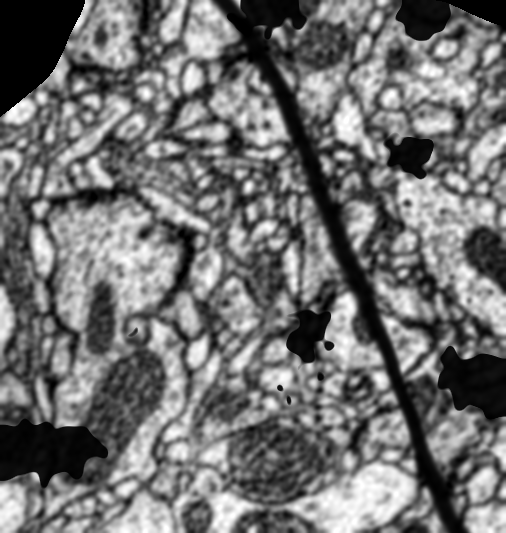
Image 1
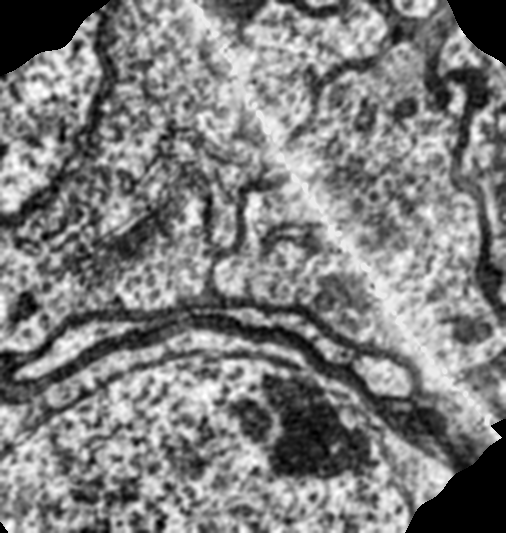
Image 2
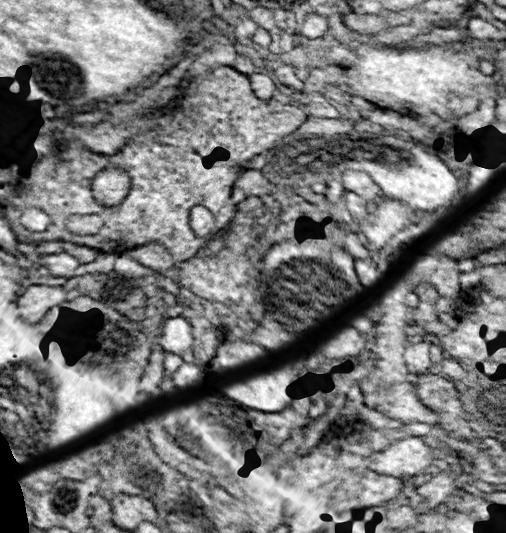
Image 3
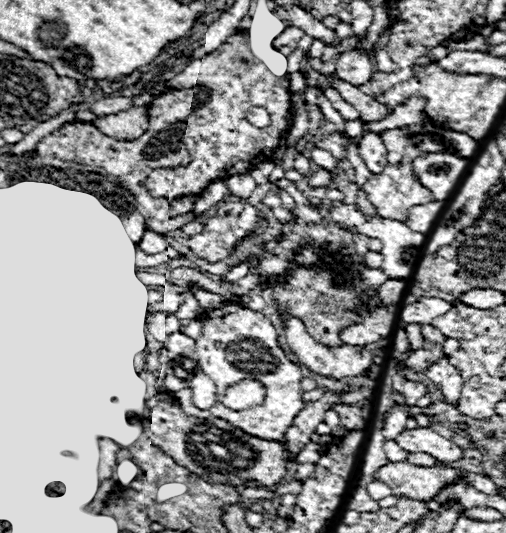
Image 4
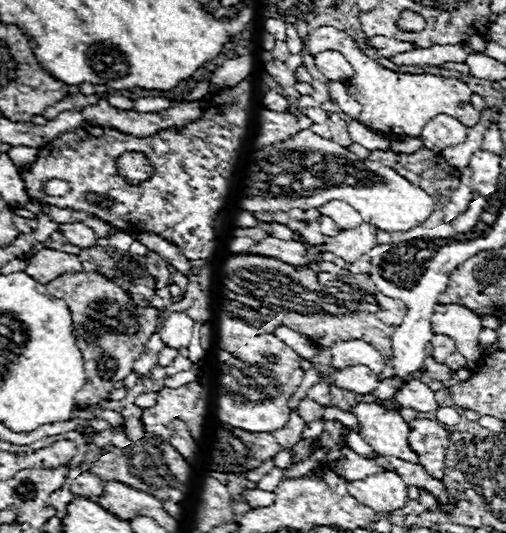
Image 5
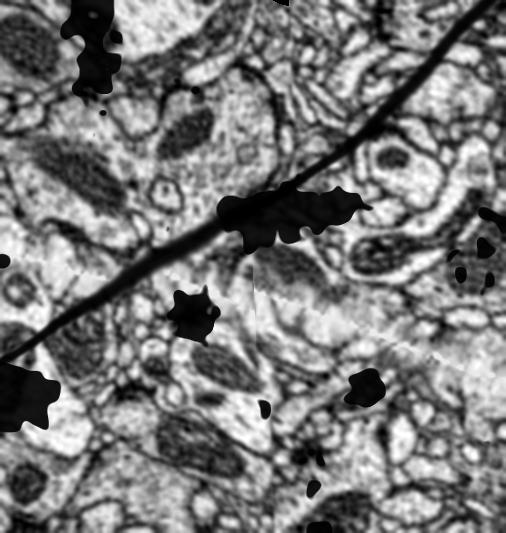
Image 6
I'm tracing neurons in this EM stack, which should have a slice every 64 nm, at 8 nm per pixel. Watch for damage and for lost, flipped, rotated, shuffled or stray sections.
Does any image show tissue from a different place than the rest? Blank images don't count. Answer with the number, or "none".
2

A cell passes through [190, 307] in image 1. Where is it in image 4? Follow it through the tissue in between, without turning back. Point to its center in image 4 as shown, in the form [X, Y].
[179, 208]

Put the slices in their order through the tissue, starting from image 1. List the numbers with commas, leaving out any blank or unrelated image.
1, 4, 6, 3, 5

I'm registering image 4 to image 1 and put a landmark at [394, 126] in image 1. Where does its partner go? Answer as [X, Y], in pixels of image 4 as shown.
[429, 355]

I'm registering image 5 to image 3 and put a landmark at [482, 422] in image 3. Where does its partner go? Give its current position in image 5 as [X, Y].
[466, 474]

